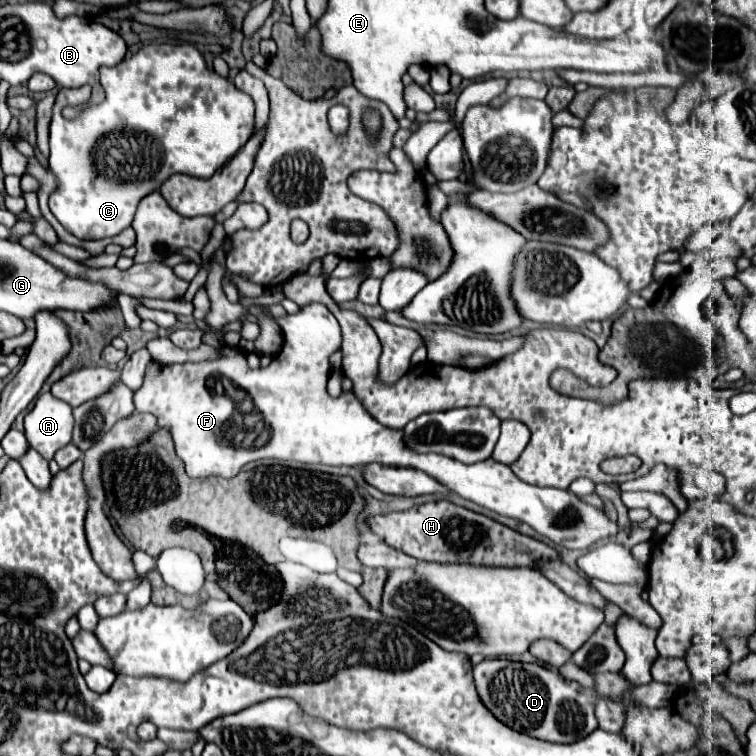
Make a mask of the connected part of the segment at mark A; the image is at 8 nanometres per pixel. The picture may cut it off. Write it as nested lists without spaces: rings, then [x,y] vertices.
[[[51,392],[41,394],[37,398],[33,410],[25,416],[25,436],[27,436],[29,444],[31,444],[31,448],[35,448],[45,460],[53,460],[55,452],[71,442],[73,426],[75,426],[73,408],[69,404],[65,404],[63,400],[55,398]]]

